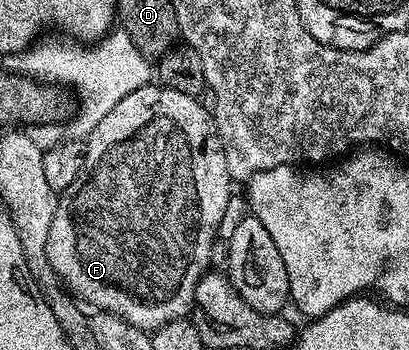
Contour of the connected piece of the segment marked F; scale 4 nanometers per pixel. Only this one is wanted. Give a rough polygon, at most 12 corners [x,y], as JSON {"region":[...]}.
{"region":[[123,96],[47,260],[146,332],[194,309],[229,210],[200,97]]}

